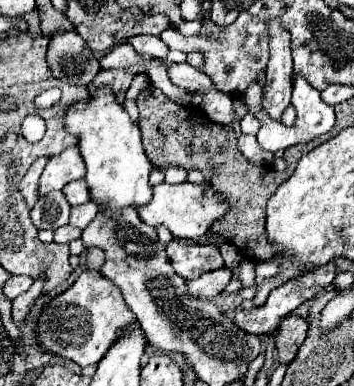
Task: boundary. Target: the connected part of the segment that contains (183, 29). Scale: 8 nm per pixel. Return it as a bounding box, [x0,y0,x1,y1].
[178,19,202,37]

